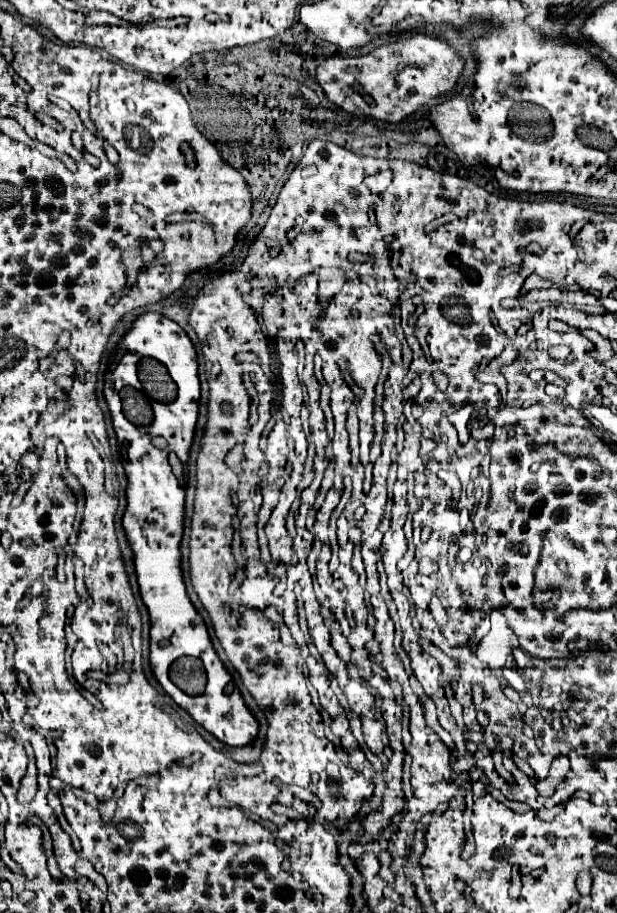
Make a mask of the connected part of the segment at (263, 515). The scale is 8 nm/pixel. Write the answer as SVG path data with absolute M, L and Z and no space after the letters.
M278 478L272 485L261 489L263 496L263 504L258 513L257 535L260 545L268 546L268 539L265 534L265 526L270 518L271 512L277 505L280 490L285 483L284 478Z

